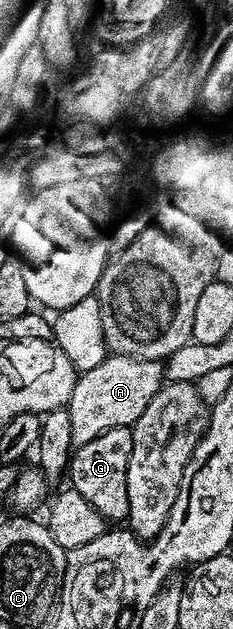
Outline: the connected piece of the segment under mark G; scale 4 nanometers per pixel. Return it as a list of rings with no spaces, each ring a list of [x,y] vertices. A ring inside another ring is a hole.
[[[132,427],[110,428],[102,432],[102,436],[94,436],[94,440],[75,447],[66,471],[67,477],[72,477],[71,489],[78,491],[94,512],[112,524],[123,523],[128,516],[126,468],[130,464],[131,451]]]

